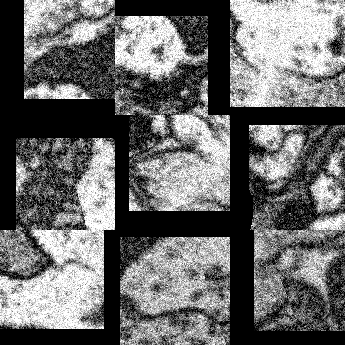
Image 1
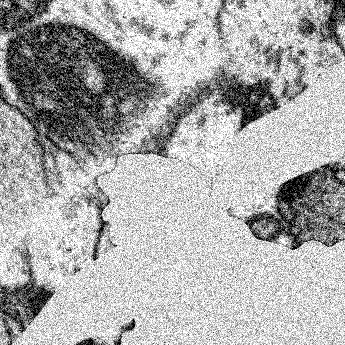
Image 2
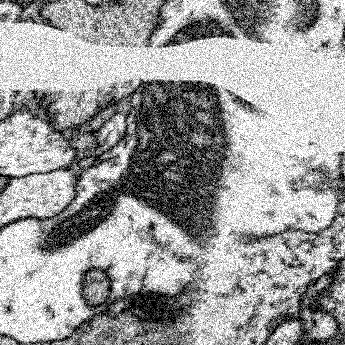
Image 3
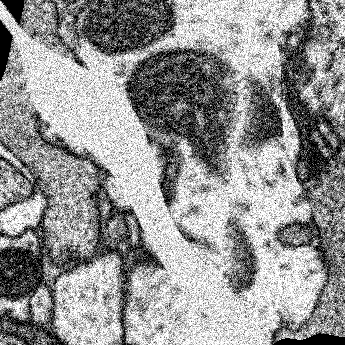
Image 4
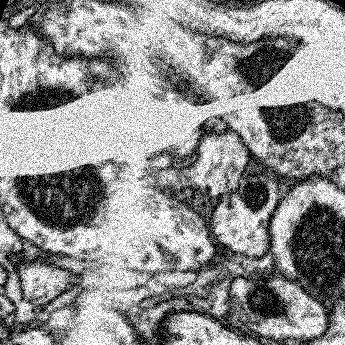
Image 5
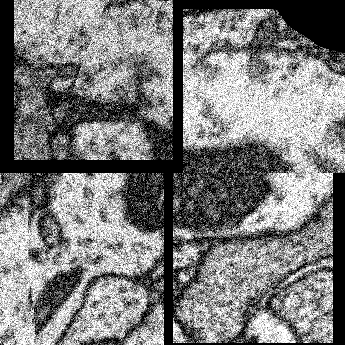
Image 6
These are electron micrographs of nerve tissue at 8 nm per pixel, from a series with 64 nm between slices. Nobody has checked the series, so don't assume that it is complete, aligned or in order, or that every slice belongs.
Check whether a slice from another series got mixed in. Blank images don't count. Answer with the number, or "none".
5

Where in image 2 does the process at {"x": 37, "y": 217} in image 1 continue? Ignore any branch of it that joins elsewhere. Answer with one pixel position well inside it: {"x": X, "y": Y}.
{"x": 126, "y": 42}

